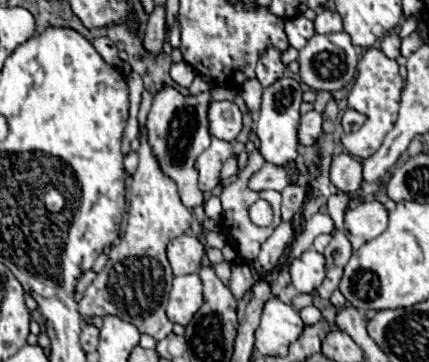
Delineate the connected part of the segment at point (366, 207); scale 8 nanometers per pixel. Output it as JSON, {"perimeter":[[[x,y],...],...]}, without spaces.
{"perimeter":[[[378,200],[362,202],[358,208],[344,214],[344,234],[352,250],[362,248],[366,242],[380,236],[388,226],[388,212]]]}

